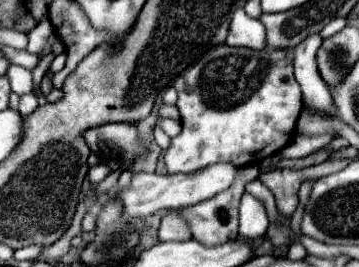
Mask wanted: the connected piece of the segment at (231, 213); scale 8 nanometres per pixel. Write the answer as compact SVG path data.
M257 165L243 167L241 173L239 173L239 177L237 177L237 181L229 189L217 193L215 197L211 197L207 201L201 201L197 205L175 209L175 213L181 215L183 219L187 219L187 225L191 227L193 237L199 243L203 243L203 245L211 247L211 245L221 245L221 243L227 243L231 239L237 239L237 229L239 229L239 199L245 193L245 185L249 181L257 179L257 175L259 175L259 167Z

